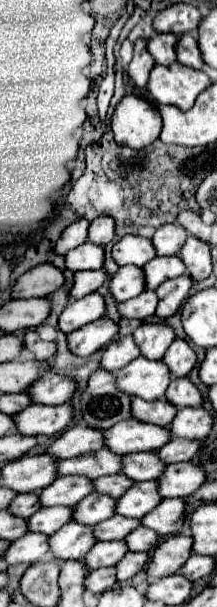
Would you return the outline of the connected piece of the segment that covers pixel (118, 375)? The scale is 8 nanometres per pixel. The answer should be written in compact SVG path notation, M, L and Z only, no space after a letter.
M136 357L126 367L114 373L116 387L126 395L136 395L144 401L164 399L166 387L170 383L170 371L162 367L162 361L148 361Z

